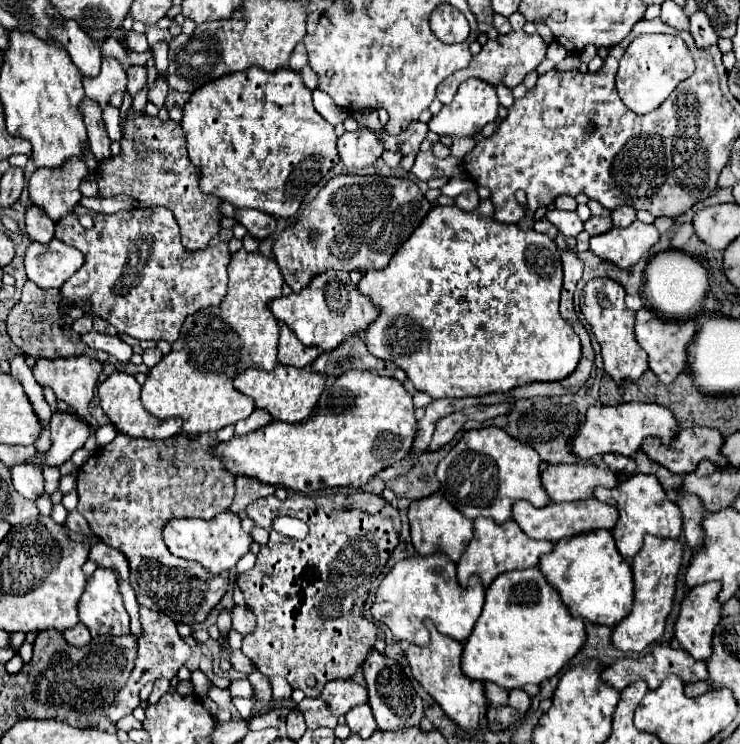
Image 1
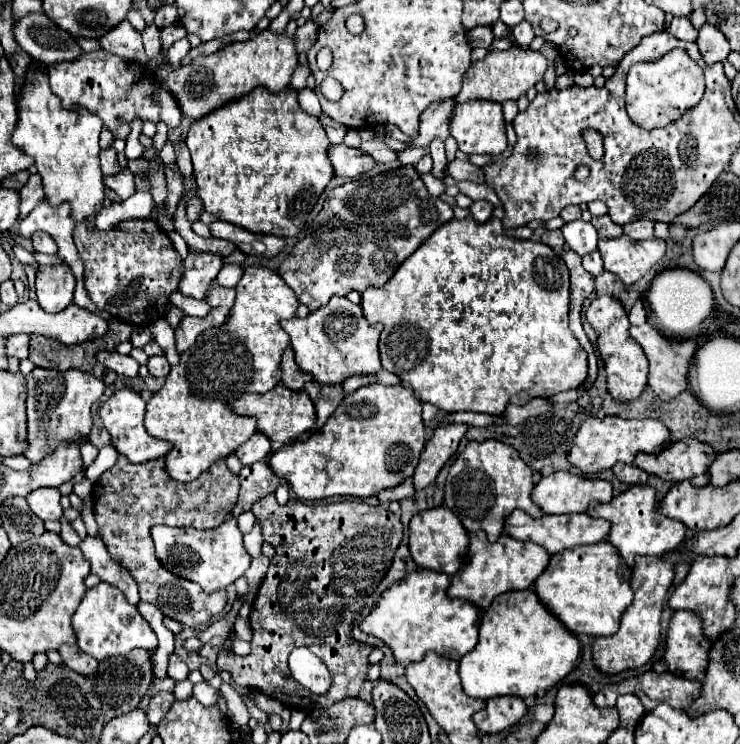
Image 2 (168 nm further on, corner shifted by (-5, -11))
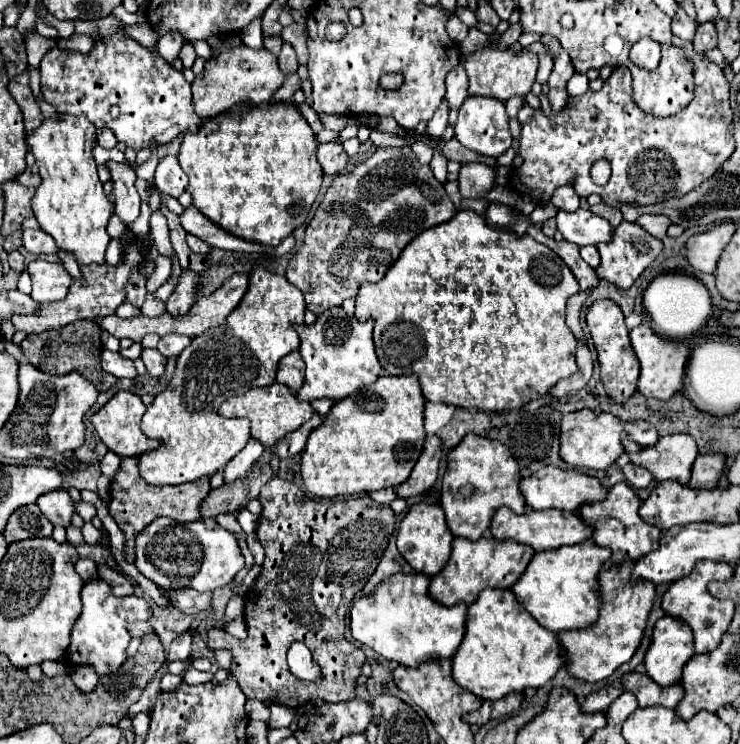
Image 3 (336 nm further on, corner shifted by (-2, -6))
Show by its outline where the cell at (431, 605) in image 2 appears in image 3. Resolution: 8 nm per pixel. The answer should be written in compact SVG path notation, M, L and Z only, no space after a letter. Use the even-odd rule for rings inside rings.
M395 574L371 594L355 600L351 608L351 634L389 662L415 668L435 658L451 658L465 636L467 606L441 606L427 594L429 578L423 574Z

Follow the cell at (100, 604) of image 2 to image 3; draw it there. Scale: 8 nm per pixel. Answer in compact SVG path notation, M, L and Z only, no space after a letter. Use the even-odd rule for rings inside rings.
M93 578L83 586L81 600L83 600L83 612L73 626L71 646L67 650L65 660L71 666L91 666L97 672L97 676L115 674L119 666L125 662L125 652L131 642L127 624L137 620L149 620L151 608L143 598L137 596L115 598L109 584L101 578Z

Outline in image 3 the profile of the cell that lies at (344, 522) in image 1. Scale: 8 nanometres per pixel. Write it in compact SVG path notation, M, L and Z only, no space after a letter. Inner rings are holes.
M273 476L261 488L261 504L263 512L259 516L257 538L265 548L265 562L261 566L257 582L245 594L245 622L247 622L247 638L235 640L239 646L225 646L223 634L215 634L209 630L209 646L211 650L229 648L233 652L231 674L237 678L241 690L251 700L283 704L289 708L301 708L309 700L325 700L325 702L343 702L355 696L355 678L361 674L361 666L365 664L365 654L355 644L347 642L343 636L345 630L345 614L349 612L355 594L365 586L369 576L375 572L391 536L395 530L395 514L389 506L377 504L369 496L351 498L351 500L319 500L307 496L297 484ZM295 640L301 640L311 650L315 662L321 668L319 686L287 686L287 660L285 648L289 648Z

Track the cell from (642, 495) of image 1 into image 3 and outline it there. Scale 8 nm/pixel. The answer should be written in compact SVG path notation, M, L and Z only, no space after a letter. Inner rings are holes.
M625 482L621 484L615 484L607 498L603 502L595 502L595 504L589 504L589 506L581 506L579 510L579 516L589 524L593 526L593 542L597 546L609 546L611 548L611 562L617 564L617 562L625 562L625 560L631 560L635 562L637 558L641 558L643 554L649 554L653 550L657 550L659 546L659 538L661 538L661 530L657 526L649 526L647 522L641 520L639 516L639 498L637 494L633 492L633 488Z

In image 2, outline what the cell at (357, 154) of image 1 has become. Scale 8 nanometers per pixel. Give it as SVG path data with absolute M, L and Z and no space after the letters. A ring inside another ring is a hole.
M332 145L328 149L334 173L340 177L358 177L362 173L368 173L370 169L374 169L376 161L372 159L372 155L364 155L364 151L358 151L354 147L348 145Z

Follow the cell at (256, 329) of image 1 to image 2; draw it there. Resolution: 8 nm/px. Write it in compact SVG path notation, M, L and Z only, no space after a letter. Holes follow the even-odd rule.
M246 267L242 279L236 285L236 303L224 327L212 327L204 331L204 335L198 335L194 347L180 355L180 363L172 367L164 387L154 393L154 397L146 405L146 431L158 439L168 439L174 445L166 455L166 469L172 479L184 483L196 479L216 459L234 453L256 431L256 419L236 415L230 405L246 391L270 391L280 383L280 357L290 339L280 327L278 319L292 319L296 307L298 299L294 291L284 283L278 273L268 267Z

